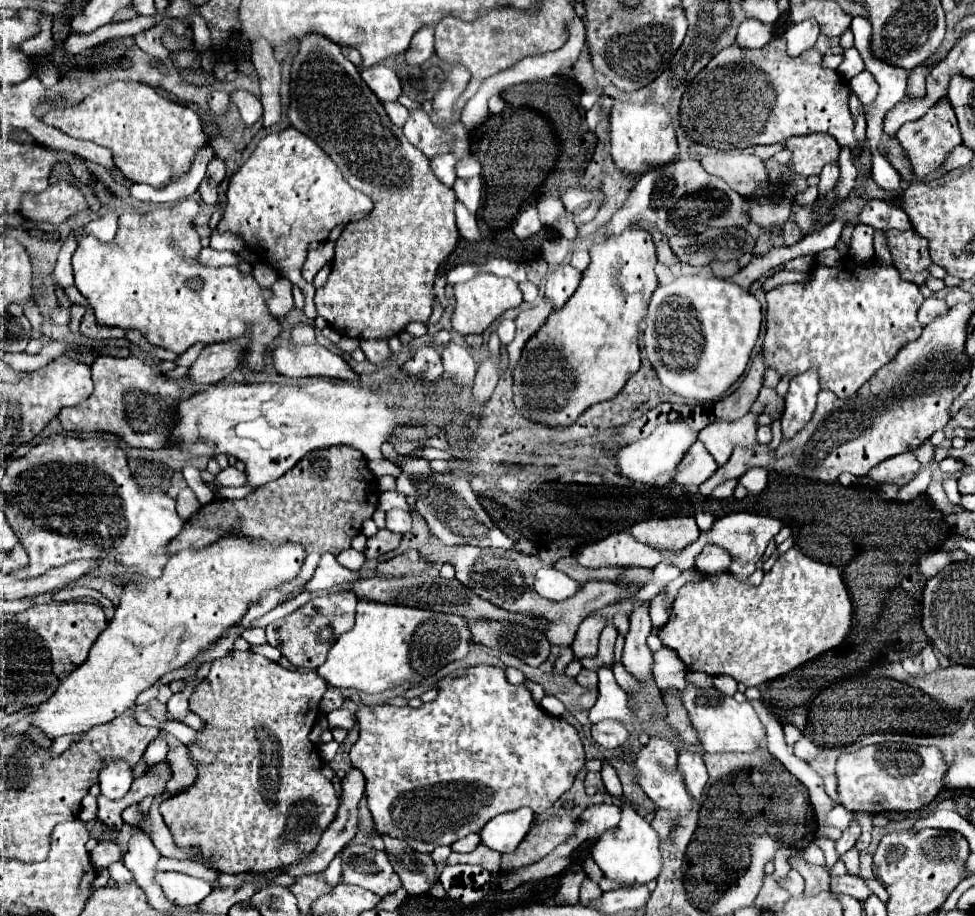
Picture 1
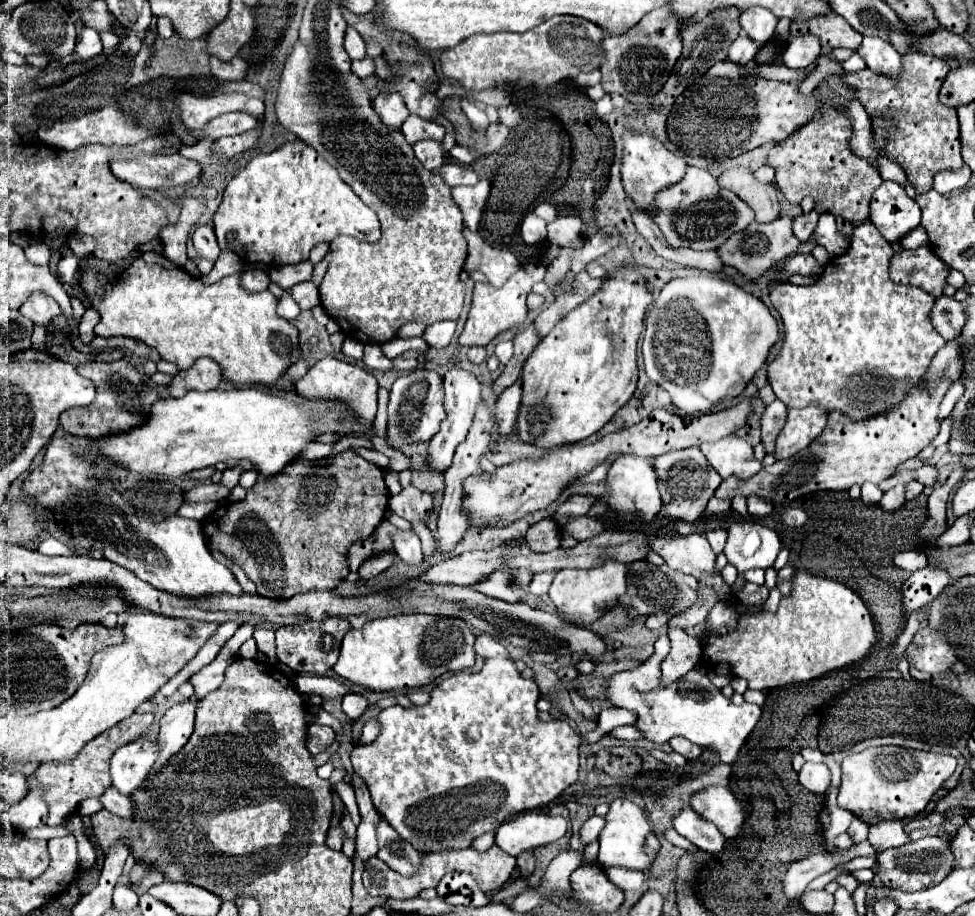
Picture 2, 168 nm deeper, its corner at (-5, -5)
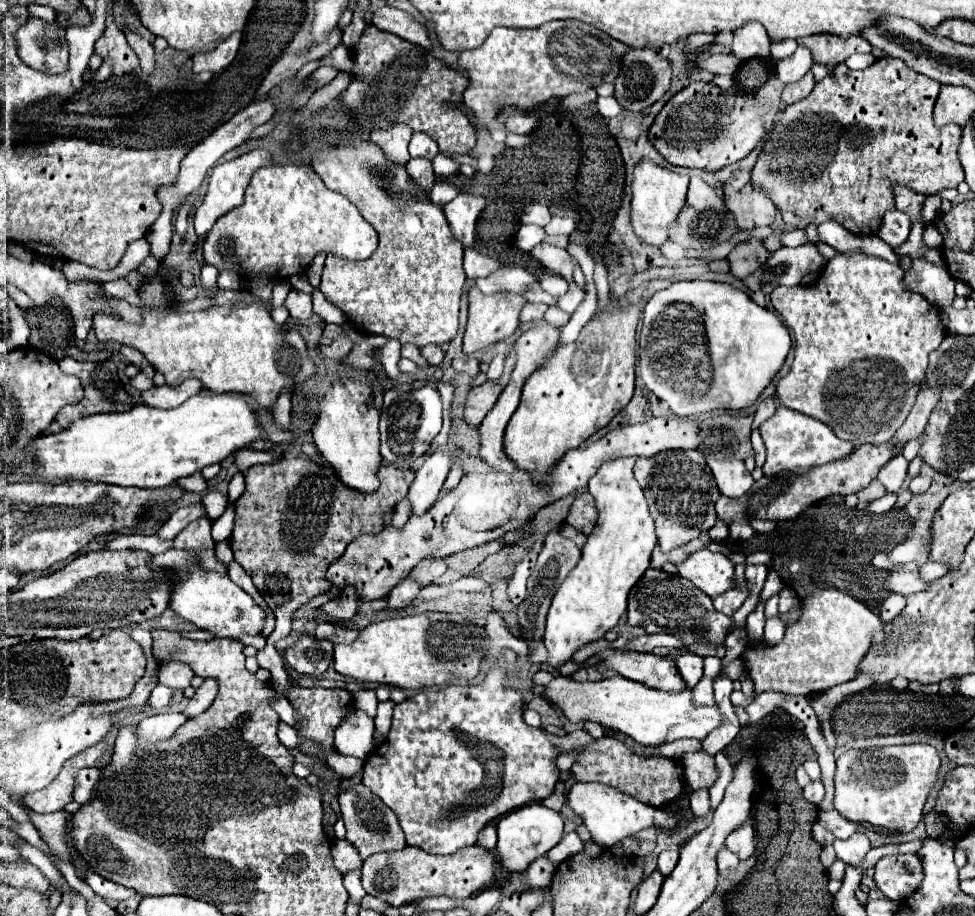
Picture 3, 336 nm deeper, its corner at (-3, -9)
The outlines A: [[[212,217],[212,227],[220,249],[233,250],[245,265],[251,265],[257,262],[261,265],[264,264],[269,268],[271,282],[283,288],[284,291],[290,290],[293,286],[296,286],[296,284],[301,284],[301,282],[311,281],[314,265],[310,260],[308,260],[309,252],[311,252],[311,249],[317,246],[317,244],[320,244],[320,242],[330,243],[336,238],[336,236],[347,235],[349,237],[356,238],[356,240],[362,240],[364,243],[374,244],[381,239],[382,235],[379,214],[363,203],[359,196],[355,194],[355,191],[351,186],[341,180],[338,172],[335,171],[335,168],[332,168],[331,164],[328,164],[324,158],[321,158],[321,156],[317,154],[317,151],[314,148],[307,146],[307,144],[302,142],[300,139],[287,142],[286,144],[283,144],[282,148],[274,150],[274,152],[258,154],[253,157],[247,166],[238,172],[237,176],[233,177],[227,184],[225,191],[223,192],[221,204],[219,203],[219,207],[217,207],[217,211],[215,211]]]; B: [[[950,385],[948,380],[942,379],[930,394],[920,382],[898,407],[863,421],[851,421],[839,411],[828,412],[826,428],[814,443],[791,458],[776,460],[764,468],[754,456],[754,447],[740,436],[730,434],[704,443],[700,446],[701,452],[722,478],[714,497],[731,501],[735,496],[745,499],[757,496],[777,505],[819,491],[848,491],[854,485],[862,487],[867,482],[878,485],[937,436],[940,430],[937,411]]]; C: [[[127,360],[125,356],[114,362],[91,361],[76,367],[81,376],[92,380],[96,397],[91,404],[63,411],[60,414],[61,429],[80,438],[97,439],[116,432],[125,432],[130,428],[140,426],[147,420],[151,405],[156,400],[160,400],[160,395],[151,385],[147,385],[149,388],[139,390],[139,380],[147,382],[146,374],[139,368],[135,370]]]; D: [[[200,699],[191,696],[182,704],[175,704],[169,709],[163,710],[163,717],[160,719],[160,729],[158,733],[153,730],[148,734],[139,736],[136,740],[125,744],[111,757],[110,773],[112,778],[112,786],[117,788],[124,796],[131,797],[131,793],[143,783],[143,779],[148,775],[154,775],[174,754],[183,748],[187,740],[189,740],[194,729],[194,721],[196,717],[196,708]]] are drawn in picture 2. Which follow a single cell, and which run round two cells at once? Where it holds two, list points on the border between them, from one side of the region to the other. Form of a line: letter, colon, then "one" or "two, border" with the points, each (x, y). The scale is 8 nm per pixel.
A: two, border (307, 259), (299, 263), (269, 268)
B: two, border (762, 468), (746, 479), (730, 476), (722, 480)
C: one
D: two, border (158, 733), (161, 747), (154, 763), (150, 767), (150, 774)

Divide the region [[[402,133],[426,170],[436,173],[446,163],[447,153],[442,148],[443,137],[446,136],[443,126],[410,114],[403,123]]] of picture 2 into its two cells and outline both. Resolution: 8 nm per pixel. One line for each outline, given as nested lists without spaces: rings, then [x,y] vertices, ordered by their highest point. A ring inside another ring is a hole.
[[[410,114],[402,127],[403,136],[408,144],[414,145],[421,140],[443,141],[446,136],[445,128],[435,122],[429,122],[419,118],[416,114]]]
[[[421,140],[412,145],[416,159],[426,170],[436,173],[447,161],[447,153],[442,148],[442,141]]]

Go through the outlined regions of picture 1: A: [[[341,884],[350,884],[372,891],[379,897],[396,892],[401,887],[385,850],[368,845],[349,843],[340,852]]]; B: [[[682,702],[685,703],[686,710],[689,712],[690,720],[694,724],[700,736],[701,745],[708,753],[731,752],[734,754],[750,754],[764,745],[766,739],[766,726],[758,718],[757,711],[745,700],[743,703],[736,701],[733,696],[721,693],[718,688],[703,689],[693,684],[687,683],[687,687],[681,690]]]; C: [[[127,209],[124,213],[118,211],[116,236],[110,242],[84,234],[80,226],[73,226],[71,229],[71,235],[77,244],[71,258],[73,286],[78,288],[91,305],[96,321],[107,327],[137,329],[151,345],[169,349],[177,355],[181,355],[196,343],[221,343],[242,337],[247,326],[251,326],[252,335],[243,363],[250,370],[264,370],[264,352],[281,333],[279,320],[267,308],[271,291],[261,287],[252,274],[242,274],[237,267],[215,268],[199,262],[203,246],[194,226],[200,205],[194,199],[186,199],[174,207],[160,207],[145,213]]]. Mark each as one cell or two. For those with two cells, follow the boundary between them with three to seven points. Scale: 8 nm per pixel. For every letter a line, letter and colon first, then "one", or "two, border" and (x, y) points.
A: one
B: one
C: one

